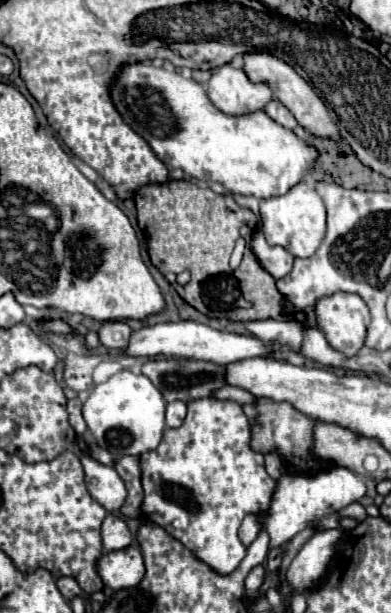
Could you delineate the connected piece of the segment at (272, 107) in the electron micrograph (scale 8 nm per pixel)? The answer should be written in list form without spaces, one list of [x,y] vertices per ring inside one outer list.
[[[273,99],[273,101],[269,101],[269,103],[265,105],[265,113],[267,113],[273,121],[277,121],[279,125],[283,125],[283,127],[287,127],[287,129],[295,129],[295,127],[297,127],[297,121],[295,121],[295,117],[291,115],[291,111],[289,111],[281,101],[277,101],[277,99]]]

